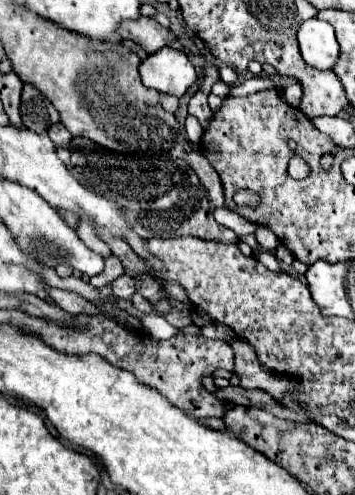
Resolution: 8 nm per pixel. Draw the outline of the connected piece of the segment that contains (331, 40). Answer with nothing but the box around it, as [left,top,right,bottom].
[299,18,339,70]

